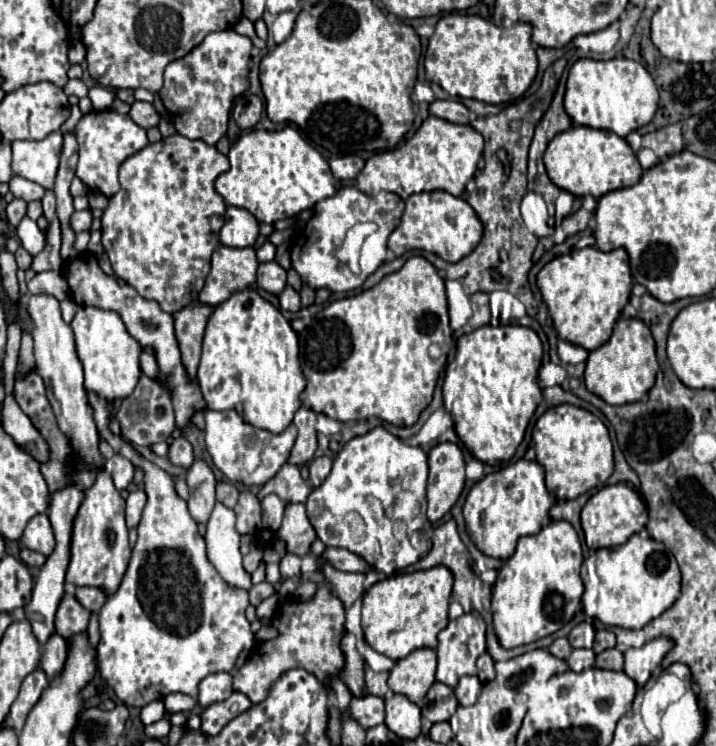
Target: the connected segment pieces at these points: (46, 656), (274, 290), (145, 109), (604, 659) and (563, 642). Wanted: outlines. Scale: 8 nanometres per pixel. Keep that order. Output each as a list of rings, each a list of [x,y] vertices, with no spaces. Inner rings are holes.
[[[51,634],[51,638],[43,644],[43,660],[41,668],[47,674],[47,678],[53,678],[61,672],[67,658],[67,642],[59,634]]]
[[[265,262],[259,264],[257,268],[257,286],[263,288],[269,294],[279,296],[283,292],[283,288],[287,286],[285,282],[285,270],[277,264],[277,262]]]
[[[135,102],[135,104],[131,106],[129,116],[131,116],[141,128],[145,128],[145,130],[149,130],[151,126],[157,126],[159,120],[161,120],[159,114],[157,114],[157,110],[155,110],[155,106],[153,106],[151,102]]]
[[[609,648],[597,656],[597,668],[609,668],[609,670],[623,670],[623,654],[617,648]]]
[[[557,638],[551,646],[549,646],[549,652],[561,660],[565,660],[569,654],[571,654],[571,646],[569,646],[569,640],[567,638]]]

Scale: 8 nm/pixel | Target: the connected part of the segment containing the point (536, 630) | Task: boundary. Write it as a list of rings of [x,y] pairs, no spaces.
[[[551,522],[545,528],[541,528],[539,534],[519,538],[515,554],[501,566],[497,580],[493,584],[493,598],[491,598],[493,628],[503,648],[517,648],[523,644],[537,642],[557,632],[573,618],[583,594],[583,582],[579,576],[581,564],[583,564],[581,542],[569,522]]]

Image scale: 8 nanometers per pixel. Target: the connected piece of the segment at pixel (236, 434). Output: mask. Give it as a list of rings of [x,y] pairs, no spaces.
[[[203,410],[205,414],[205,446],[213,464],[231,482],[241,482],[245,486],[263,486],[271,480],[279,468],[287,462],[293,442],[297,438],[297,428],[291,424],[283,434],[271,434],[267,430],[255,428],[241,420],[235,410]]]

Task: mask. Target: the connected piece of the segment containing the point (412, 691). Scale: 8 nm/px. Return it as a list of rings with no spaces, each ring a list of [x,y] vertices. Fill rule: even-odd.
[[[431,648],[413,650],[407,658],[395,662],[395,668],[389,674],[389,688],[395,694],[407,696],[411,702],[421,704],[427,690],[435,682],[437,656]]]

